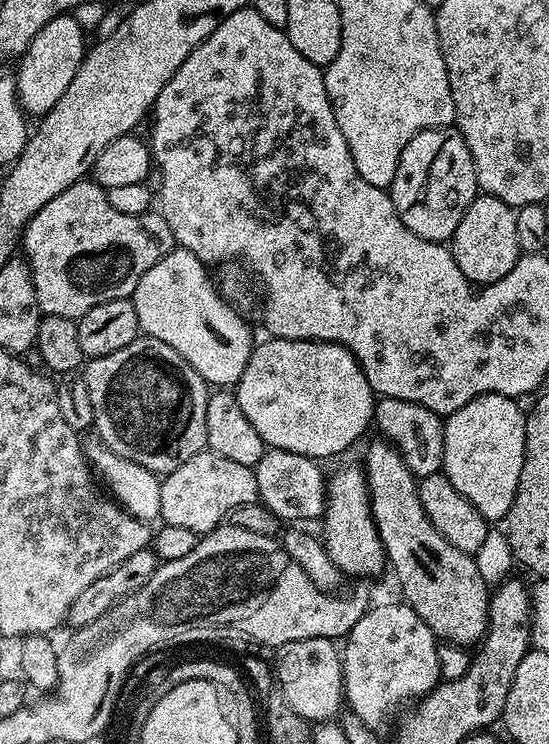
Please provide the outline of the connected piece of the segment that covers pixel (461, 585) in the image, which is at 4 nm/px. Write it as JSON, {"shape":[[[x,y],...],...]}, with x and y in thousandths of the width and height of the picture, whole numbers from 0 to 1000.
{"shape":[[[705,594],[678,597],[663,613],[659,628],[670,641],[670,668],[678,676],[678,699],[699,731],[699,745],[710,763],[719,767],[721,780],[734,798],[734,808],[749,816],[760,828],[772,833],[791,855],[805,863],[856,871],[880,859],[889,845],[893,788],[871,767],[865,751],[854,743],[820,734],[798,712],[776,696],[776,685],[761,669],[761,645],[750,638],[725,605]]]}

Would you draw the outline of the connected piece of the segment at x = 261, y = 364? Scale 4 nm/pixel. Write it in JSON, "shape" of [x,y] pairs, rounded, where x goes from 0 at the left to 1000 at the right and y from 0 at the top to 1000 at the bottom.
{"shape":[[[481,454],[481,458],[468,461],[455,476],[455,487],[448,487],[448,497],[441,497],[441,508],[426,519],[434,546],[441,548],[441,556],[448,559],[455,573],[470,578],[470,583],[479,589],[488,602],[505,602],[506,605],[528,605],[528,610],[550,610],[563,613],[566,618],[590,621],[596,613],[612,613],[617,608],[627,608],[663,579],[670,570],[679,569],[685,551],[687,534],[678,526],[674,513],[667,513],[667,503],[659,503],[659,495],[645,481],[645,476],[634,468],[608,460],[592,457],[506,457],[501,454]]]}

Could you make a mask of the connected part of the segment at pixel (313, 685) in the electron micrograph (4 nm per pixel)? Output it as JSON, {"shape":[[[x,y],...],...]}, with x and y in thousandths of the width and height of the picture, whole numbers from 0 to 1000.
{"shape":[[[539,859],[508,867],[495,888],[499,914],[521,945],[572,973],[607,969],[627,946],[623,882],[612,870],[610,862],[597,859]]]}

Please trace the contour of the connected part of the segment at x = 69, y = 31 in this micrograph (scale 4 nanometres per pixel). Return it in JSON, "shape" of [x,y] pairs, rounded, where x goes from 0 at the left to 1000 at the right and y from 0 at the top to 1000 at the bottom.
{"shape":[[[137,20],[100,22],[69,46],[62,46],[62,56],[35,77],[36,97],[27,98],[29,122],[36,130],[36,144],[46,152],[78,157],[120,126],[120,116],[135,110],[135,99],[142,99],[142,89],[153,82],[157,58],[153,59],[155,39],[138,28]]]}

